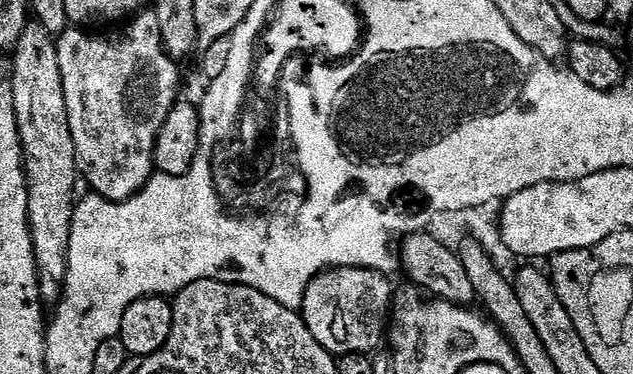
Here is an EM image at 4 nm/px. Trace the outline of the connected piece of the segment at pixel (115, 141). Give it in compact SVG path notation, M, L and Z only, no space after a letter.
M132 25L128 29L124 34L91 34L95 32L84 32L79 28L67 28L60 33L64 34L55 42L57 60L61 64L61 80L65 88L65 108L69 116L69 128L75 145L75 160L78 169L81 171L82 177L83 174L87 177L87 182L91 185L90 189L94 193L100 194L102 198L108 198L111 202L124 202L126 198L132 198L134 194L139 193L147 185L147 179L152 177L155 139L163 122L167 119L167 114L177 102L175 93L179 90L179 70L175 67L174 60L169 55L163 54L167 52L161 45L160 35L141 26Z

